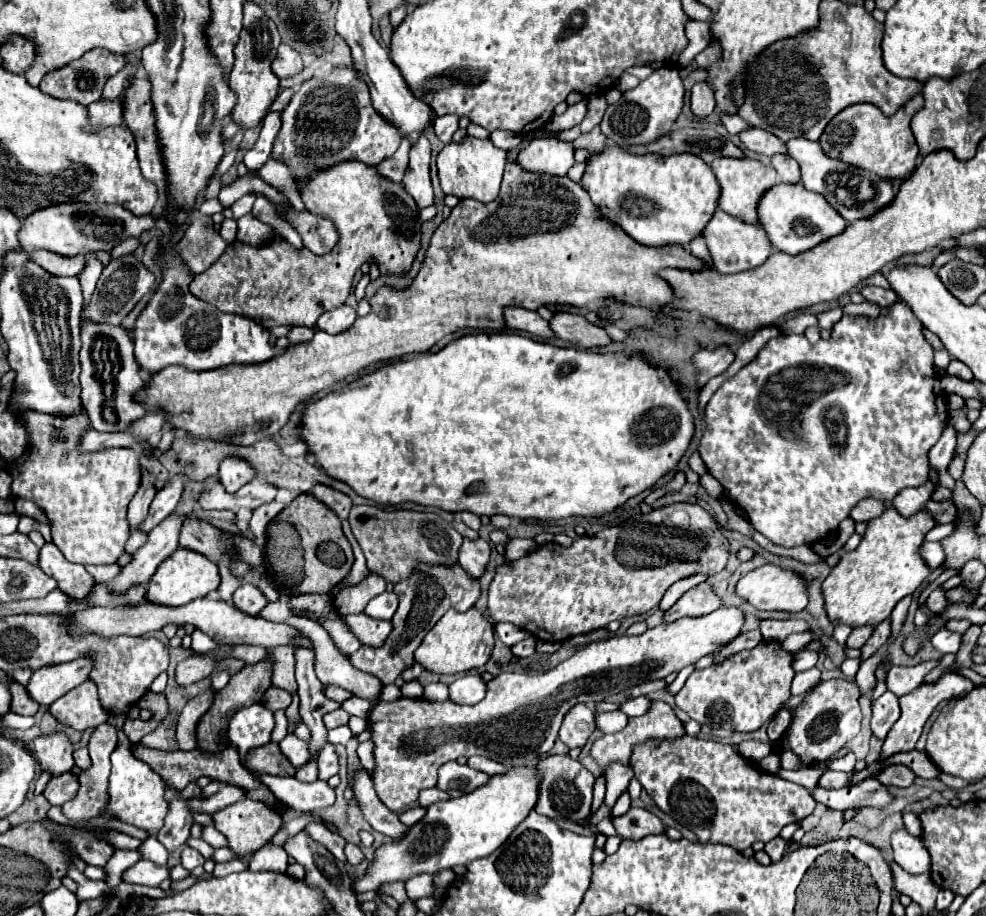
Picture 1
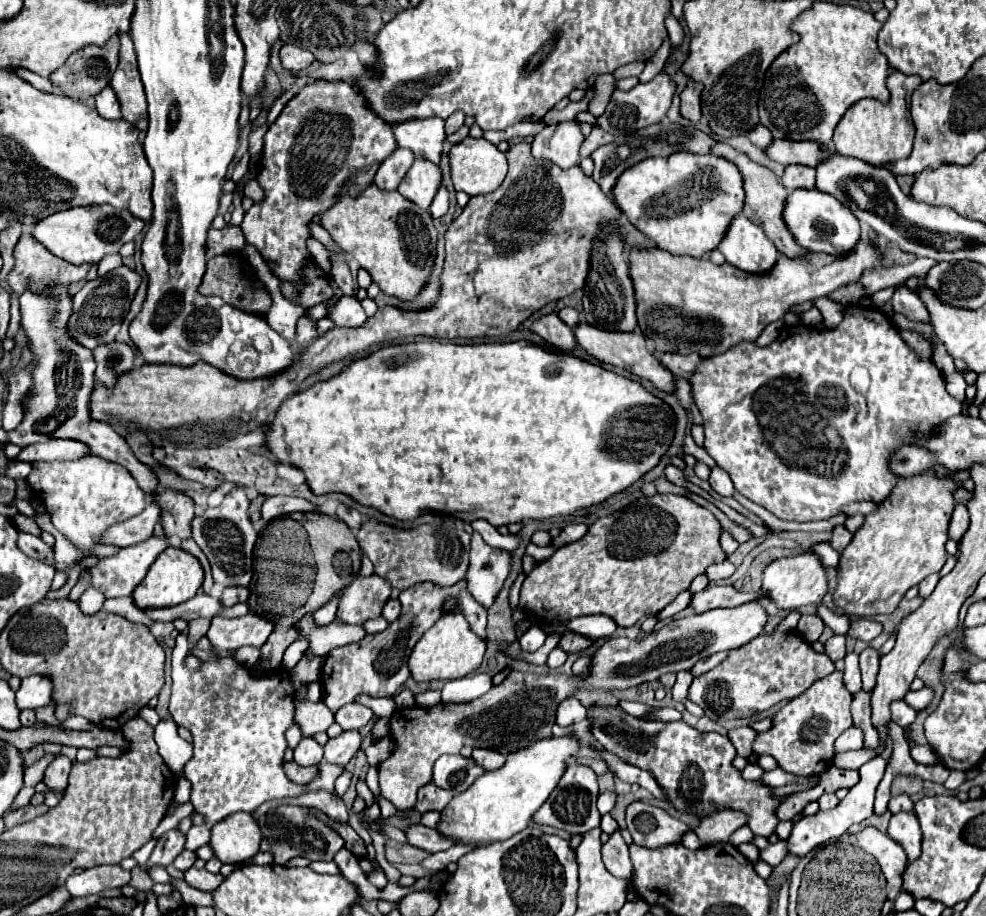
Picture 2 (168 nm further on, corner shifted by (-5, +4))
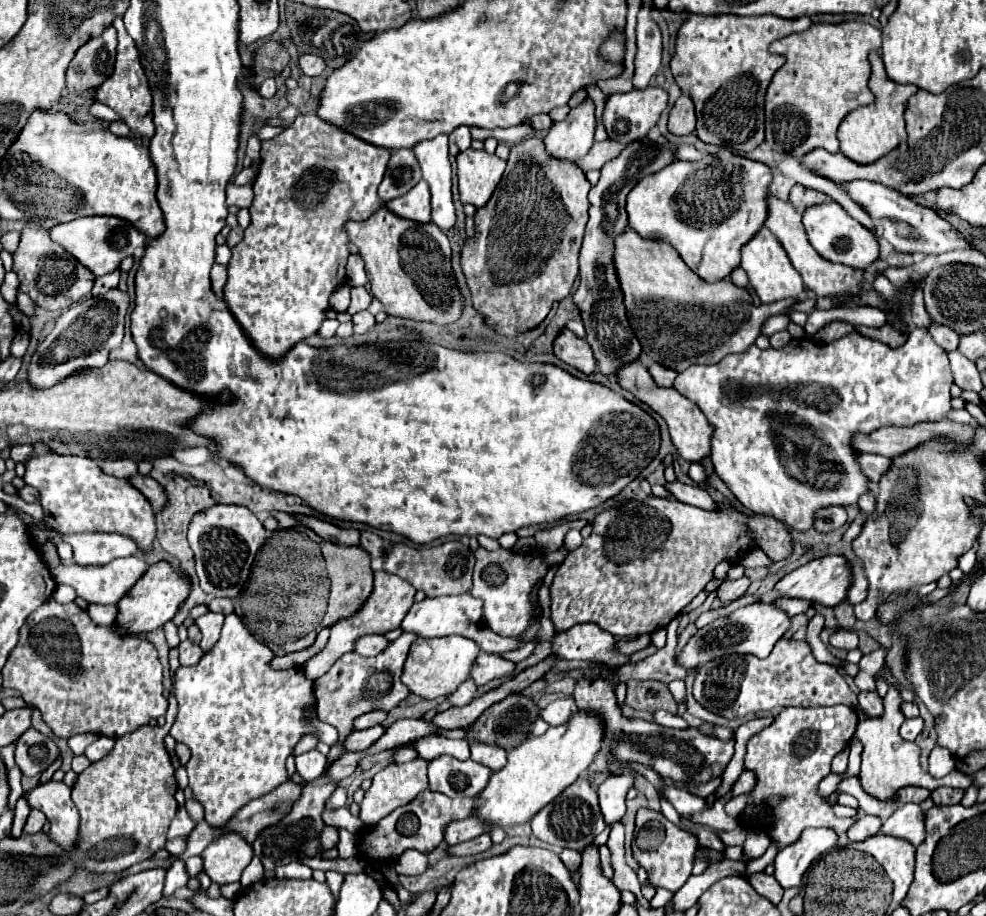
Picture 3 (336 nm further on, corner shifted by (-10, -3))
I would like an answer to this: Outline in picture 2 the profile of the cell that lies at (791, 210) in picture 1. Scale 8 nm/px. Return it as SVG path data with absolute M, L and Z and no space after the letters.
M793 190L787 198L783 218L787 222L787 228L795 234L797 242L811 252L841 256L853 250L861 238L859 220L853 216L853 212L837 198L819 190Z

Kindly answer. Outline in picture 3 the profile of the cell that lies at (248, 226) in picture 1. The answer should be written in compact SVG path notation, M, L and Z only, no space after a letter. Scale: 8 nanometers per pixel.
M302 113L294 119L294 123L290 127L286 127L278 137L262 141L262 165L258 171L254 185L254 203L250 207L250 215L252 215L252 223L244 229L244 239L232 247L232 259L228 263L228 281L224 287L224 295L226 295L226 303L230 307L230 311L234 313L234 317L238 319L238 323L242 325L242 329L246 331L246 335L254 341L254 345L268 357L282 357L292 345L296 345L298 341L304 341L306 337L314 335L320 329L320 323L324 321L324 311L328 309L328 297L330 293L342 285L346 281L344 275L344 267L346 267L346 259L348 259L348 235L344 231L344 223L348 219L354 221L362 221L368 219L374 211L378 211L384 203L378 197L378 185L382 183L382 177L386 173L386 163L390 159L390 151L388 149L378 149L376 145L370 145L358 137L354 137L352 133L346 133L344 129L338 129L336 125L330 125L328 121L322 121L318 117L318 113Z

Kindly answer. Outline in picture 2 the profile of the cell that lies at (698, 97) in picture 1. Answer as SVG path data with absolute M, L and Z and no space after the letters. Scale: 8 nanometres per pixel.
M689 80L687 88L681 92L681 116L691 122L697 122L701 118L699 94L701 94L701 84L693 80Z

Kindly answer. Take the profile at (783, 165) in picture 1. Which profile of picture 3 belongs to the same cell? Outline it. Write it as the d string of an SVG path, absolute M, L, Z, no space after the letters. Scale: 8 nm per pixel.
M794 185L792 191L790 191L790 203L798 209L798 211L804 211L806 207L810 205L816 205L816 203L824 203L826 201L826 195L816 191L816 189L808 189L804 185Z

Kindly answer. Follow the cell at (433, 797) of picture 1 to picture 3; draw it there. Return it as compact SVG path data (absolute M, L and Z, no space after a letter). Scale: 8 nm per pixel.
M426 789L406 807L398 807L390 815L386 815L376 827L362 831L362 835L358 835L360 839L358 853L364 859L376 861L376 863L396 861L396 857L406 849L418 849L426 853L436 845L440 845L440 841L444 839L444 827L454 819L466 819L472 813L472 807L474 807L472 799L466 799L466 797L452 799L442 793Z

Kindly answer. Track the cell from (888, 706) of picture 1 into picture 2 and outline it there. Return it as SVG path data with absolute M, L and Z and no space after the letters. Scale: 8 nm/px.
M903 700L901 702L893 702L891 714L893 714L893 722L899 724L901 728L909 728L917 718L917 712L913 708L909 708Z

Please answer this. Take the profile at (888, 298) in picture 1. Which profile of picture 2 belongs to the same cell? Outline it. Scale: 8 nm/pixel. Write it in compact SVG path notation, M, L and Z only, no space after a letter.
M901 286L901 288L895 290L895 294L893 294L893 308L895 308L895 312L907 316L913 322L931 324L929 310L921 302L921 298L915 292L911 292L909 288L905 288L905 286Z

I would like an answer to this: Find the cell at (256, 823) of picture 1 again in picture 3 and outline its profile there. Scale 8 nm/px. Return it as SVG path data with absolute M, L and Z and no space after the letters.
M226 833L222 839L210 843L202 853L204 871L218 885L240 881L240 875L252 861L252 857L252 845L236 833Z

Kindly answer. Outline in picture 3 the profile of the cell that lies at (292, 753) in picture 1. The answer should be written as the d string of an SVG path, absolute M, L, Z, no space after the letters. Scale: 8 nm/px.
M308 751L296 757L296 771L302 775L304 781L314 781L326 771L328 759L320 751Z

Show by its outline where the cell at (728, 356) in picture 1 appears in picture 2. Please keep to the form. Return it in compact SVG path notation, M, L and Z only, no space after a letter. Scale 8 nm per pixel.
M663 354L661 362L663 366L673 374L673 376L683 376L689 378L689 374L693 372L695 362L699 362L701 356L697 354L687 354L687 356L679 356L679 354Z

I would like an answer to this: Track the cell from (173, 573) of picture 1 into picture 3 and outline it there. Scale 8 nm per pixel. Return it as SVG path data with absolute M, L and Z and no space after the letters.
M168 561L150 565L150 569L126 593L126 597L118 601L118 619L116 619L118 633L150 633L162 627L166 621L174 619L174 615L182 607L182 601L186 601L186 597L190 595L190 589L192 589L190 577L186 577L178 567L170 565Z

